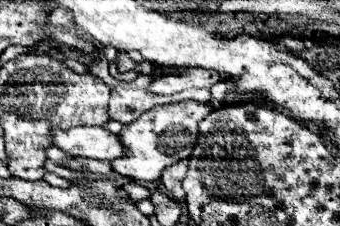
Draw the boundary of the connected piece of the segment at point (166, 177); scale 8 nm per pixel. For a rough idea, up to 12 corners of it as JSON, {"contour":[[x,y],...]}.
{"contour":[[187,161],[163,171],[163,185],[177,199],[185,201],[181,181],[187,175]]}

